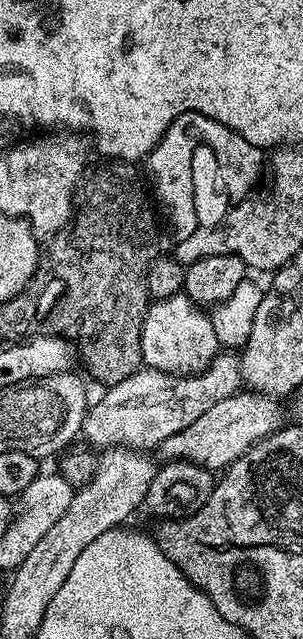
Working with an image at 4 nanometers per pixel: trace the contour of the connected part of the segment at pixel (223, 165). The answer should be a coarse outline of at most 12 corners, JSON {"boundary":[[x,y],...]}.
{"boundary":[[197,112],[174,118],[146,157],[174,240],[198,223],[194,150],[215,157],[232,198],[266,172],[265,149]]}

